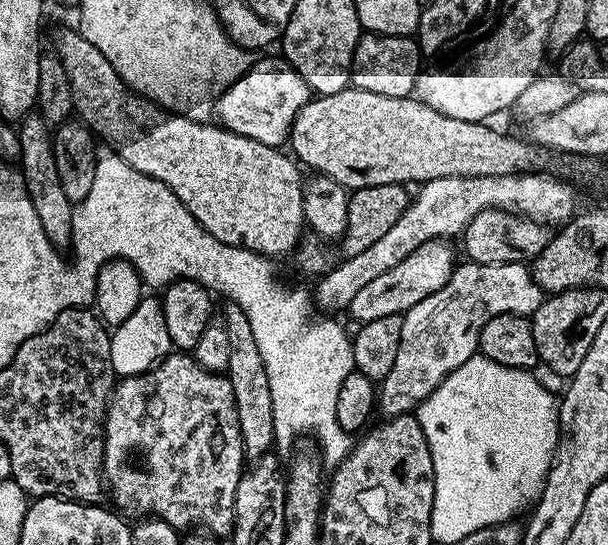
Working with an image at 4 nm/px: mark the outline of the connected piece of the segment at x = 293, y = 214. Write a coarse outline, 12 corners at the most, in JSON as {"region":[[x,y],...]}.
{"region":[[55,34],[78,121],[230,246],[305,234],[290,153],[136,94]]}

